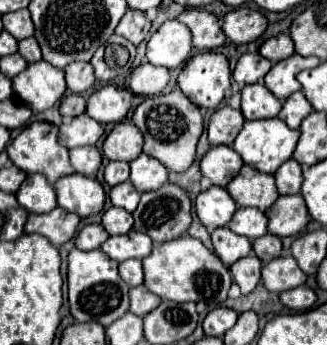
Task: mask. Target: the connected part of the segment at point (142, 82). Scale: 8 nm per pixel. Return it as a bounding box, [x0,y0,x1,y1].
[124,62,170,96]

